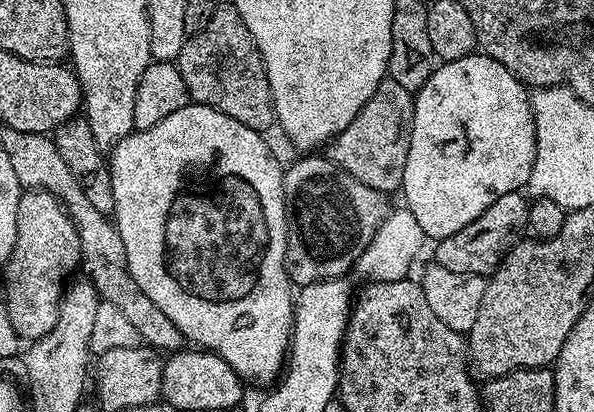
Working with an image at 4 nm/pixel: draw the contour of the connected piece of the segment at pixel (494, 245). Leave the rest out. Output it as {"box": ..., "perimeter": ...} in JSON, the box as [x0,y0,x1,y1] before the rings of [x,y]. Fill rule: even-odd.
{"box":[435,191,529,277],"perimeter":[[[523,191],[502,194],[470,226],[462,226],[458,234],[450,234],[445,240],[435,241],[435,263],[446,266],[446,270],[454,270],[454,274],[474,274],[475,276],[489,277],[496,267],[504,260],[504,253],[516,245],[521,239],[522,230],[528,225],[529,201],[524,200]]]}

